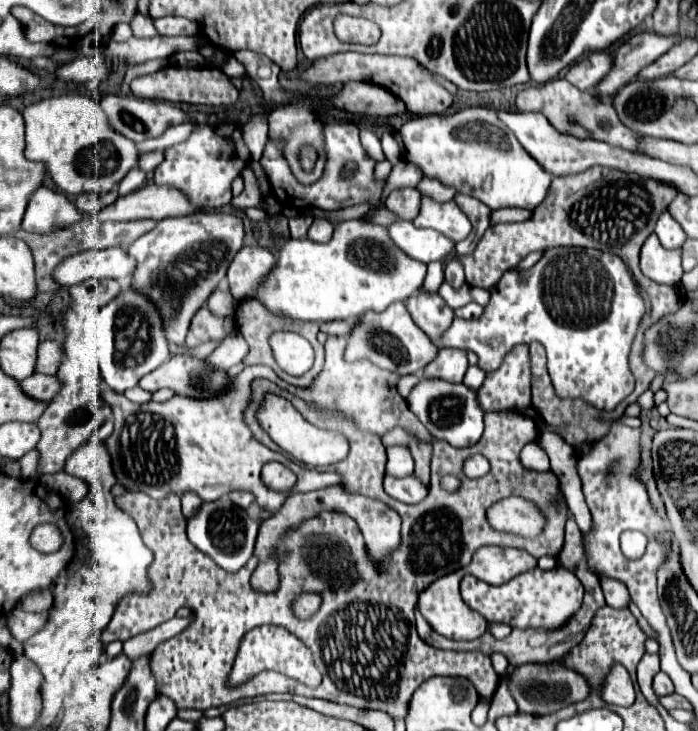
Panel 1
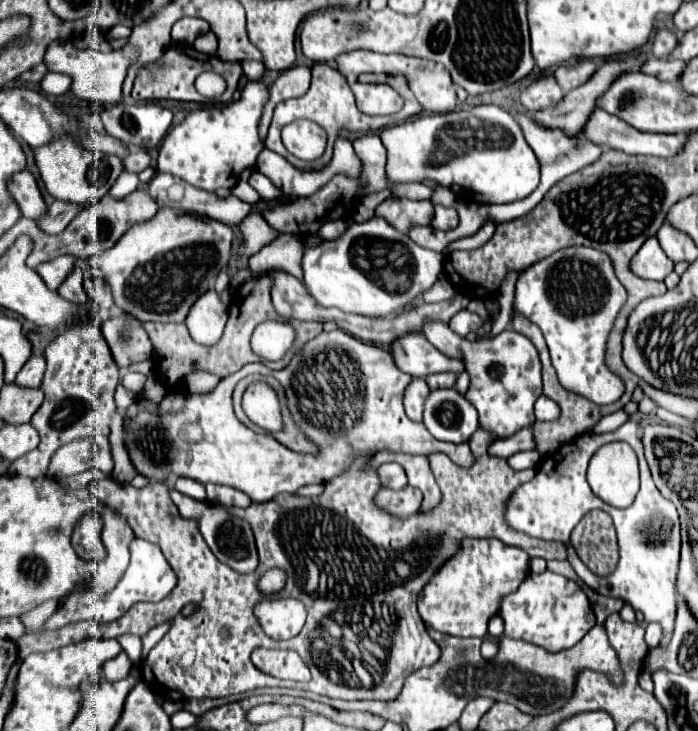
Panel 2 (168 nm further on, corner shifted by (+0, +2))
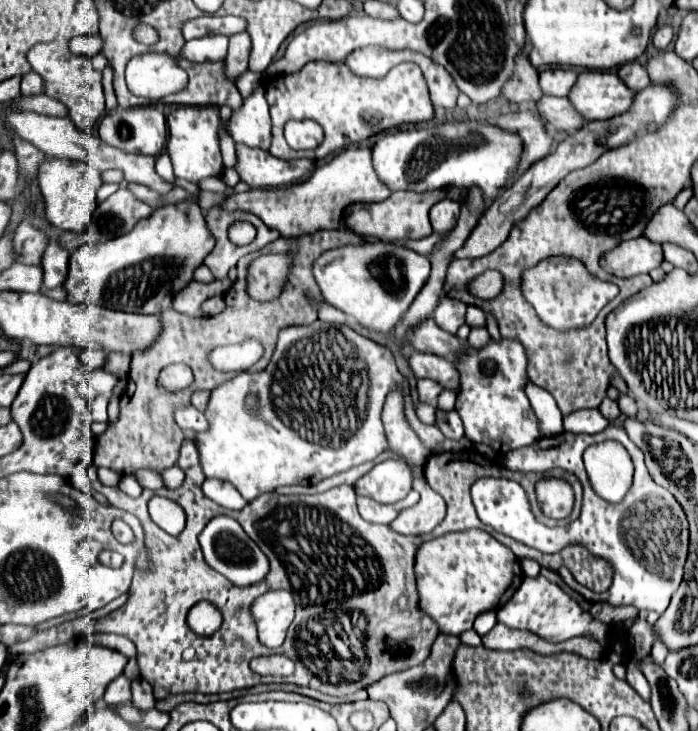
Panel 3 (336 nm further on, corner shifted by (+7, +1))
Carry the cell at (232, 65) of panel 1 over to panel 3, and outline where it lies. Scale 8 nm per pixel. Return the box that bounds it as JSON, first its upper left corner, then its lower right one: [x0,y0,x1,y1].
[236,70,262,96]

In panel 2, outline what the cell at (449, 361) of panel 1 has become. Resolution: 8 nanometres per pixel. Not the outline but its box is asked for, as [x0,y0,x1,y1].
[425,373,457,389]

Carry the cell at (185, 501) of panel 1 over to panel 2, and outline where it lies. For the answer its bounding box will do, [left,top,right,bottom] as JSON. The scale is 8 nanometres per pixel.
[175,477,205,501]

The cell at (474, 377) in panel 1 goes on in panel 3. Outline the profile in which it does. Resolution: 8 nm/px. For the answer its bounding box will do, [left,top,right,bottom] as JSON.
[438,390,456,410]

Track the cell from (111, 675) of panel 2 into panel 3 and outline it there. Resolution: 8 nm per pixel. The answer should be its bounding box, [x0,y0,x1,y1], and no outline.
[104,674,130,704]

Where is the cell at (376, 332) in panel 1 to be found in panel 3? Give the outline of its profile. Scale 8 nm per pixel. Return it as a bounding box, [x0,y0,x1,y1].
[408,352,460,390]

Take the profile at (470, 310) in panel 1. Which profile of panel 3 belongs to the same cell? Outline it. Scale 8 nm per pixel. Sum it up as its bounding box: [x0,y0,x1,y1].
[468,326,490,348]

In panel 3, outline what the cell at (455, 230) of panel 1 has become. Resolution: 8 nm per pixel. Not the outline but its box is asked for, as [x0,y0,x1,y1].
[430,198,460,234]

